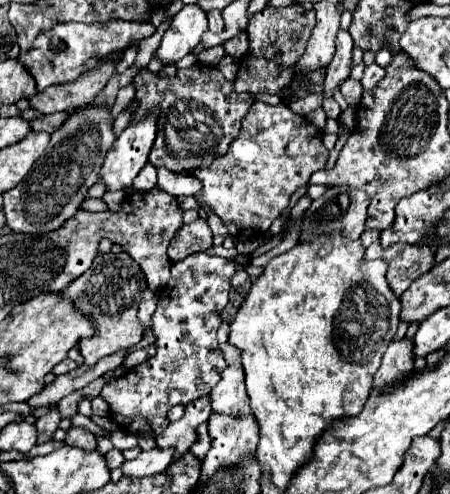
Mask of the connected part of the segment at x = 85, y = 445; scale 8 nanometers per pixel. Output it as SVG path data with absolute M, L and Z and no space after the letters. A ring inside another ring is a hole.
M71 426L67 430L67 436L63 440L67 446L75 446L75 448L81 448L81 450L93 450L97 446L95 442L95 436L85 430L85 428L77 428L77 426Z

